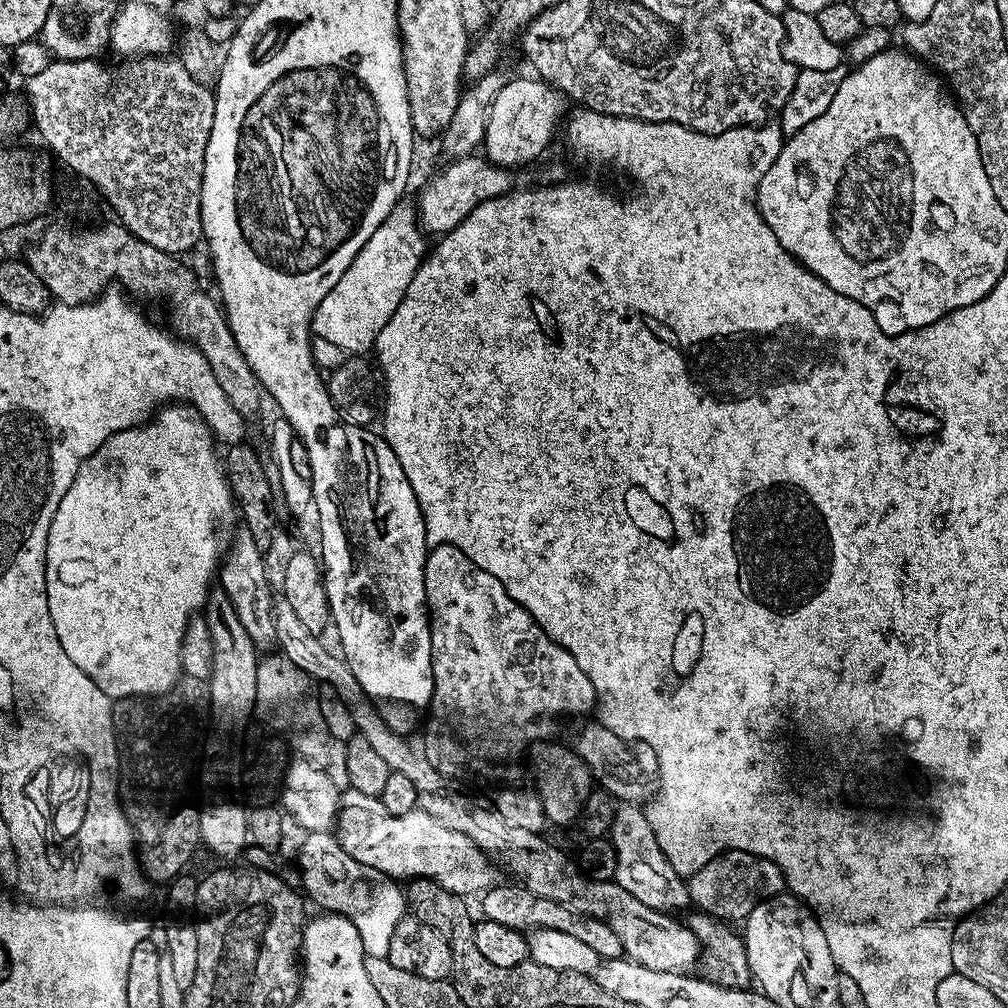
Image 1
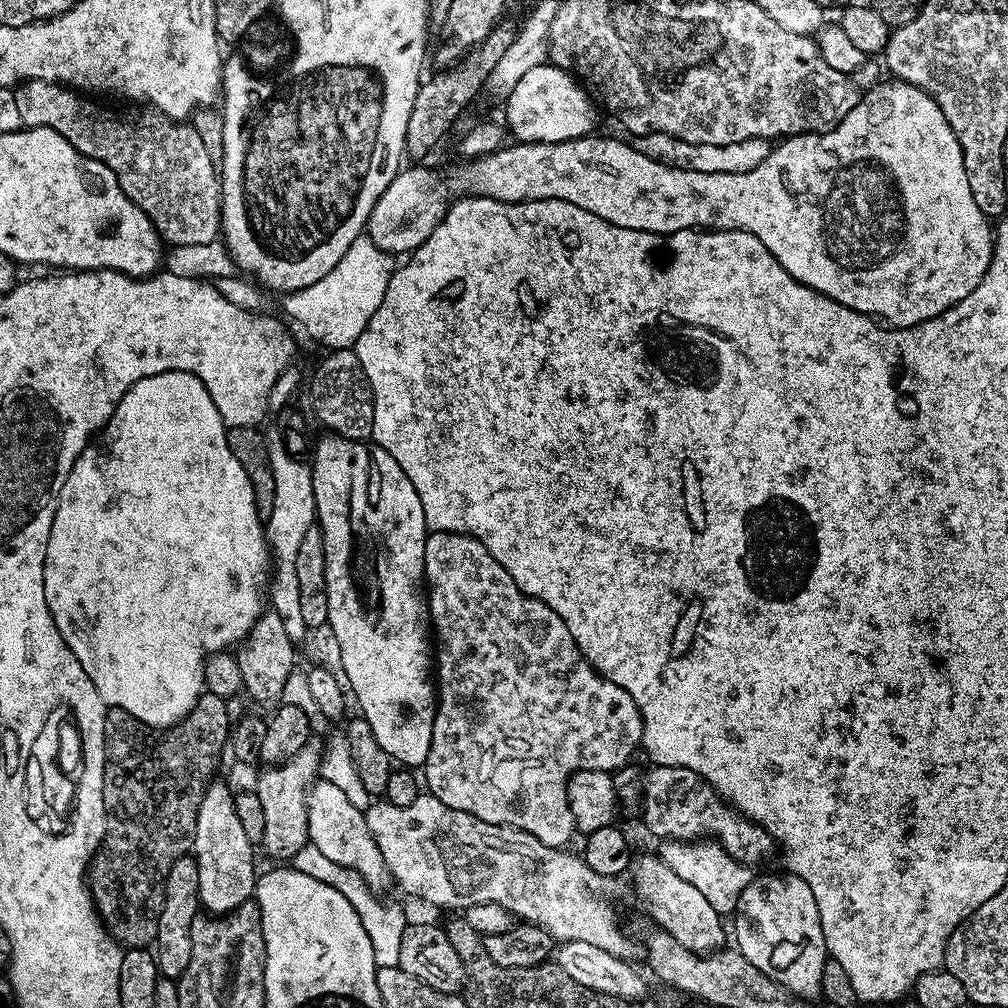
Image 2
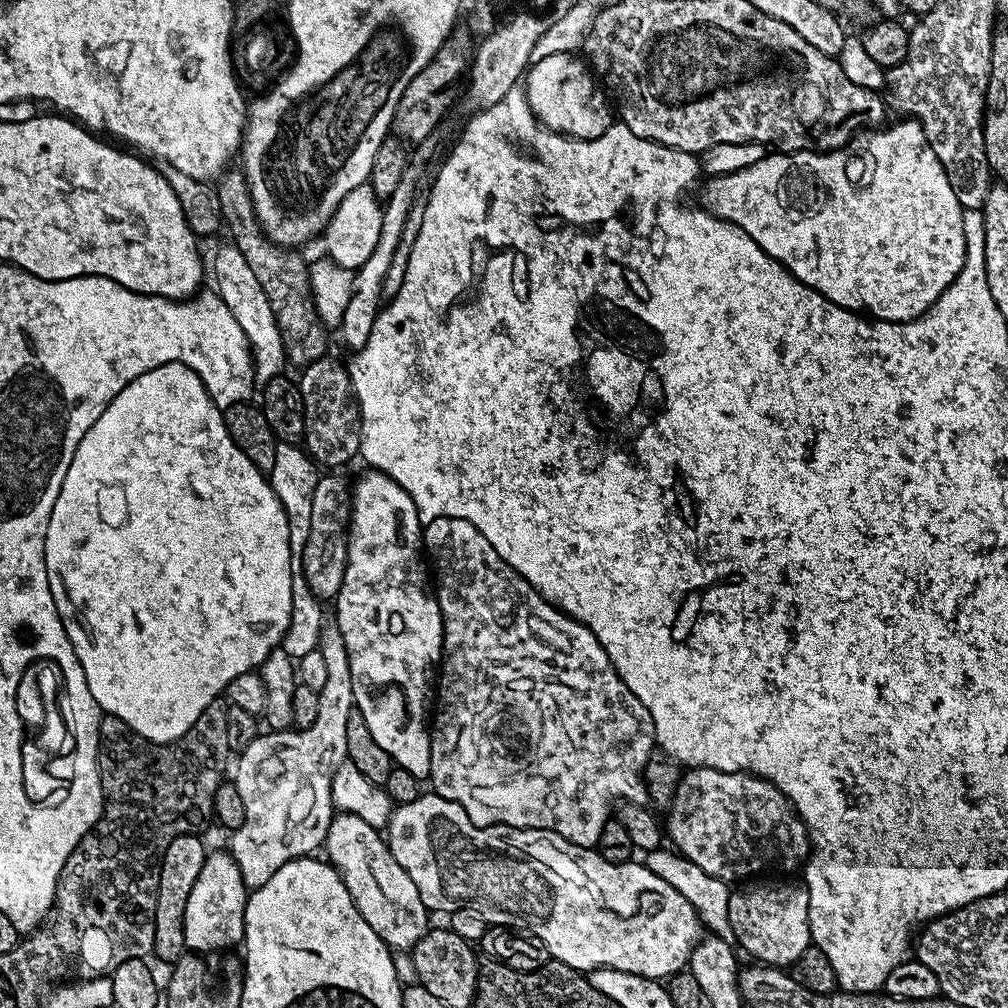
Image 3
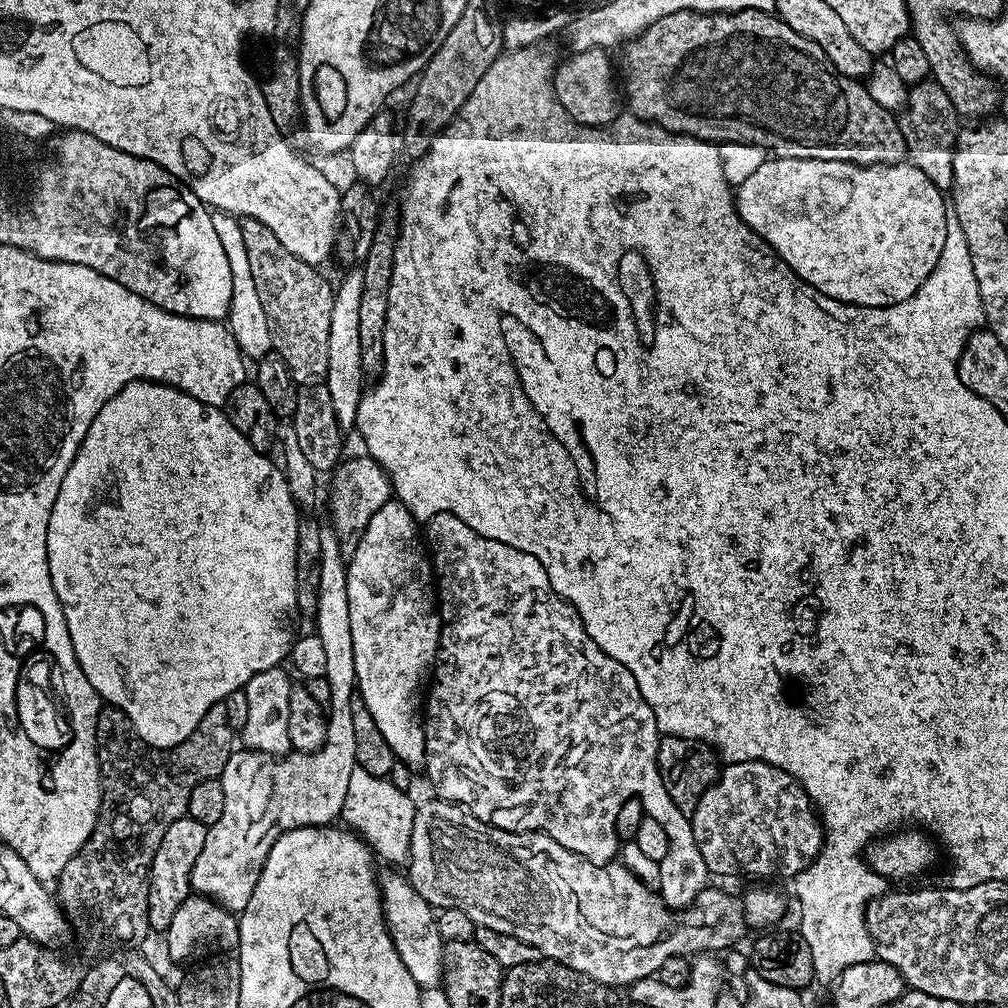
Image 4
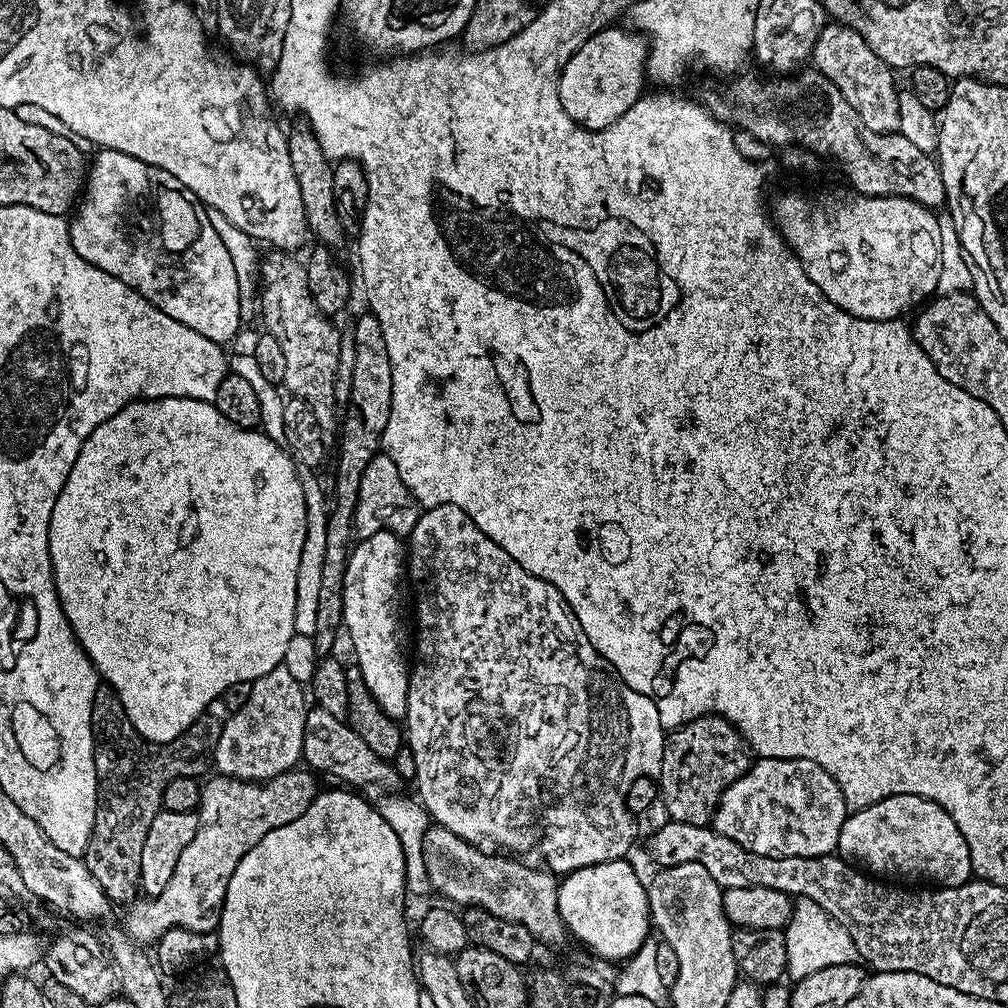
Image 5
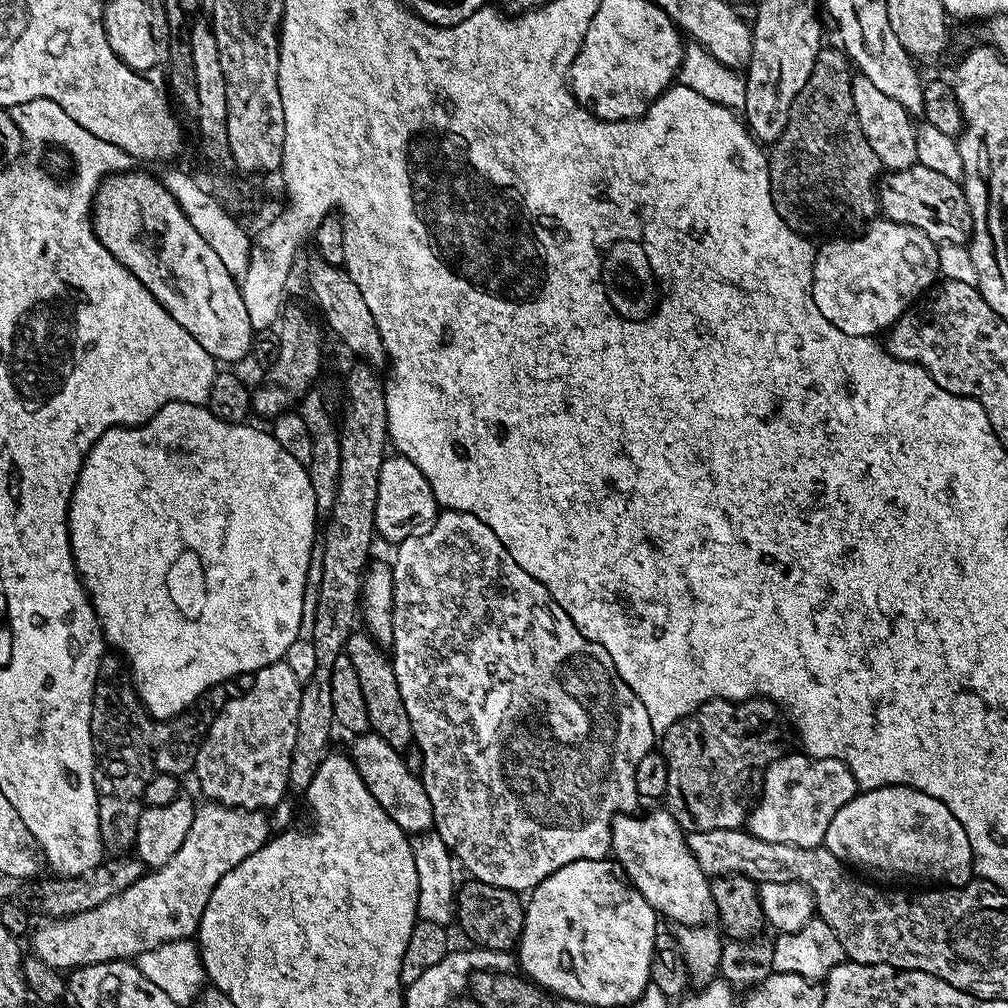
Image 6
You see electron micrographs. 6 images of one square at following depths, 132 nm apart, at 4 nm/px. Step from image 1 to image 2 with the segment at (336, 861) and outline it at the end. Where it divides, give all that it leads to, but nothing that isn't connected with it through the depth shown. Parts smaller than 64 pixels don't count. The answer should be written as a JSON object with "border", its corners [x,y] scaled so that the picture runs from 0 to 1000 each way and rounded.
{"border":[[[304,836],[296,847],[291,849],[291,861],[313,871],[317,875],[330,879],[347,897],[359,914],[359,919],[363,922],[363,927],[367,930],[368,938],[371,943],[371,952],[374,960],[394,960],[396,959],[395,949],[398,941],[398,931],[405,918],[400,903],[391,897],[381,897],[373,889],[374,886],[366,880],[363,874],[354,864],[347,863],[346,860],[338,859],[335,855],[330,855],[315,843],[314,839]]]}

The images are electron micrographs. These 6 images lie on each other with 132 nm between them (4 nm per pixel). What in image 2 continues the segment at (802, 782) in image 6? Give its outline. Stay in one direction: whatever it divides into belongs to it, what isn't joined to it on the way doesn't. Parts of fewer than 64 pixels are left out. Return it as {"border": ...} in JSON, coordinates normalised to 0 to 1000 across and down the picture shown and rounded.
{"border":[[[660,758],[644,763],[639,766],[637,814],[656,834],[698,835],[705,831],[735,859],[754,857],[766,841],[768,845],[766,828],[719,796],[688,764]]]}

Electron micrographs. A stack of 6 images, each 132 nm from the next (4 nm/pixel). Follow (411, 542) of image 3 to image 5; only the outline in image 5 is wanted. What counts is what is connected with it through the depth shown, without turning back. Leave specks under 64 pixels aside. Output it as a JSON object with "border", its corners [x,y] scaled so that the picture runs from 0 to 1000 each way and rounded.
{"border":[[[388,526],[367,530],[367,534],[357,536],[345,549],[345,561],[341,570],[341,617],[340,626],[345,627],[349,647],[353,650],[352,662],[359,665],[367,688],[395,716],[405,708],[405,668],[407,651],[401,648],[401,579],[403,583],[403,540]]]}

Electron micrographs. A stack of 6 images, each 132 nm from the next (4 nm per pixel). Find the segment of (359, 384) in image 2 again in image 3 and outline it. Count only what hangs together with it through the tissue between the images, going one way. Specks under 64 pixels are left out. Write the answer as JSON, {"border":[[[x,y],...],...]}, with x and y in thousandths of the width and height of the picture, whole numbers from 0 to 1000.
{"border":[[[322,355],[301,362],[299,369],[296,380],[302,400],[301,443],[318,465],[340,465],[340,460],[352,457],[357,450],[357,404],[344,364]]]}

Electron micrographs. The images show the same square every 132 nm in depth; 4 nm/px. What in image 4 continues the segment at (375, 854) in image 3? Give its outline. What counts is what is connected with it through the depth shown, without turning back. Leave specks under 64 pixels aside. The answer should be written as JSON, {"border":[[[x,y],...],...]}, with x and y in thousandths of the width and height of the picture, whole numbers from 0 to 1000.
{"border":[[[381,863],[375,869],[377,878],[377,893],[381,896],[381,914],[385,920],[387,931],[391,935],[391,942],[395,942],[395,950],[399,950],[399,958],[407,962],[407,970],[416,980],[438,979],[440,967],[438,966],[438,946],[441,933],[435,927],[434,906],[415,883],[407,876],[404,868],[393,863]]]}

